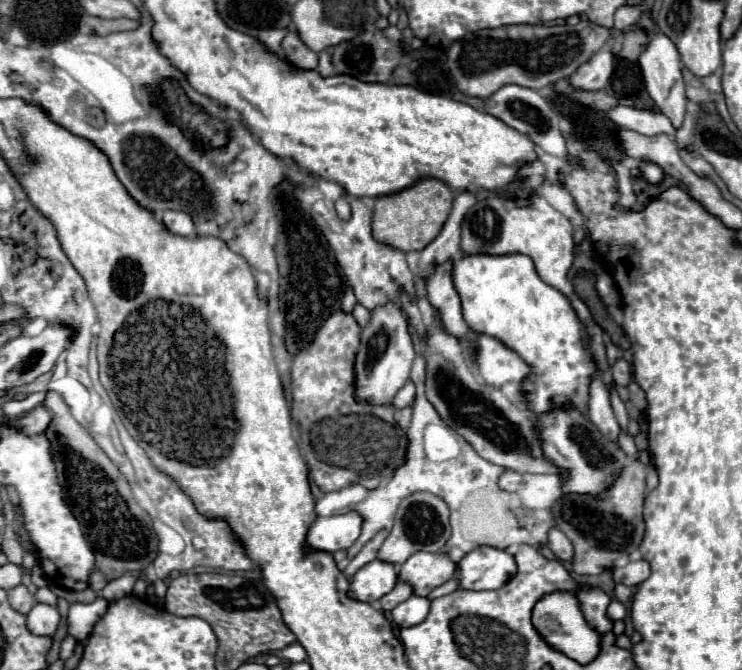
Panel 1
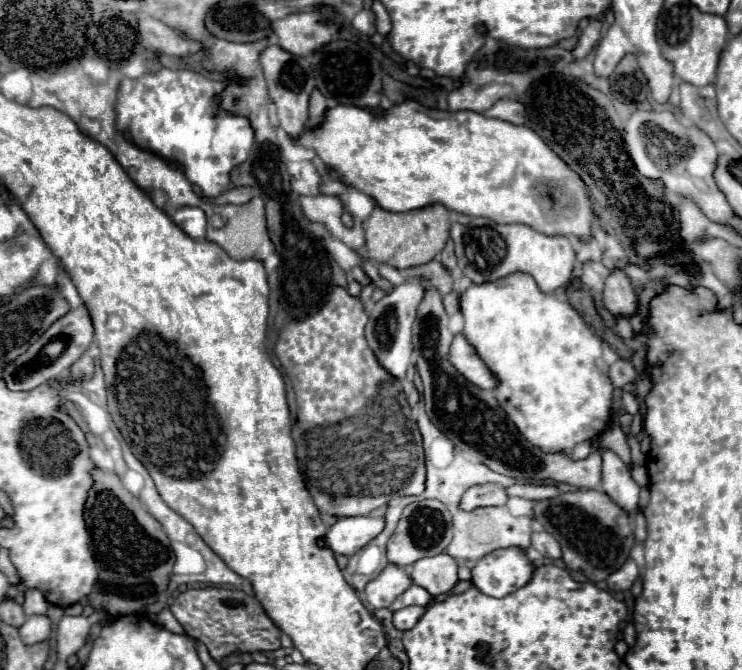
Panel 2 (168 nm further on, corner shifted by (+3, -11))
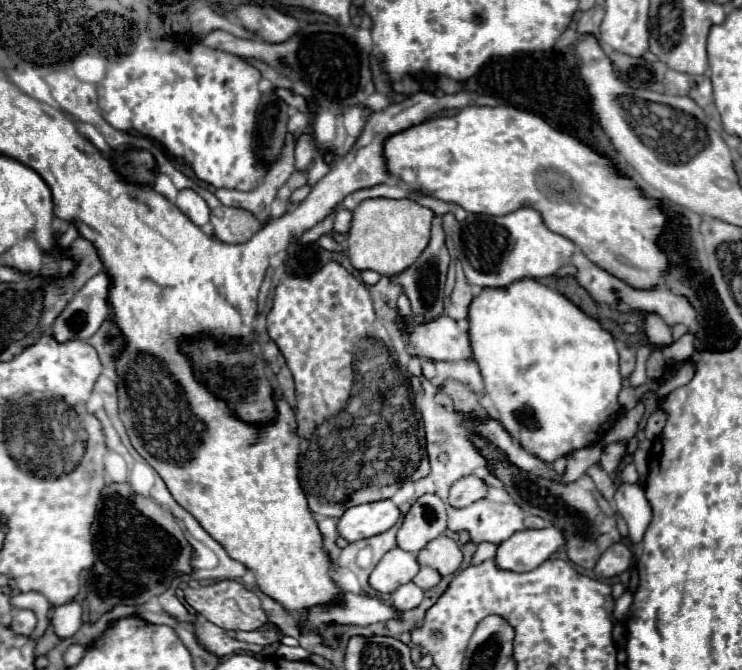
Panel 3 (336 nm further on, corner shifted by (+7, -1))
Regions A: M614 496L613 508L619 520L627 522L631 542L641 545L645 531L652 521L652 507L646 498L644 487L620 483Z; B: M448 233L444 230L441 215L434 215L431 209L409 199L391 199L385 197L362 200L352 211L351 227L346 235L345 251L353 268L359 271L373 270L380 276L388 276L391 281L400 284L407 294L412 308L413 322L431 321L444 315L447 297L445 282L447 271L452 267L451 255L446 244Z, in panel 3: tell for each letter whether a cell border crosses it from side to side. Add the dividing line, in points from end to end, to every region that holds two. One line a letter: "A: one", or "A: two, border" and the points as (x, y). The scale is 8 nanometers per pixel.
A: one
B: two, border (434, 215), (431, 221), (429, 241), (407, 269), (390, 277)

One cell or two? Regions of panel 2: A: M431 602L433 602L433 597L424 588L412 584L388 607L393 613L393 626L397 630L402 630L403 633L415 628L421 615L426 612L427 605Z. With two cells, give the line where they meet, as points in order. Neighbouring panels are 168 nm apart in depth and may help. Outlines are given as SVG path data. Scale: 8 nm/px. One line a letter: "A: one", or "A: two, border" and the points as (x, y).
A: two, border (426, 606), (418, 604), (406, 605), (393, 613)

